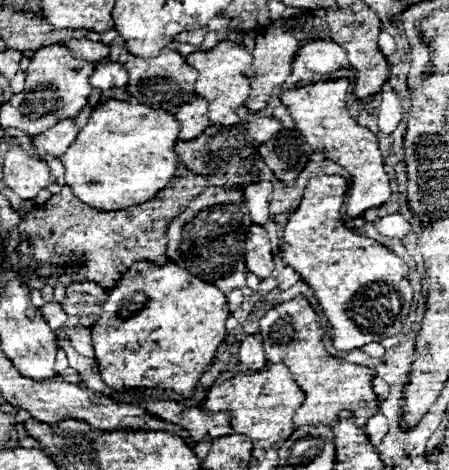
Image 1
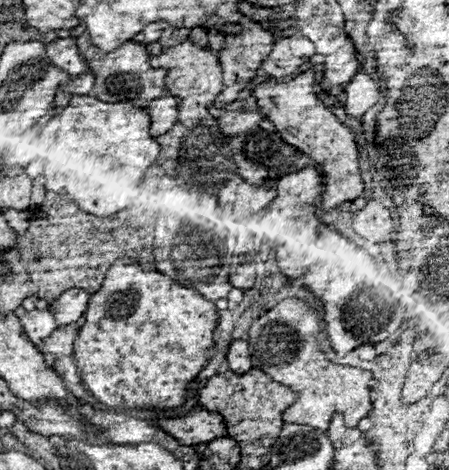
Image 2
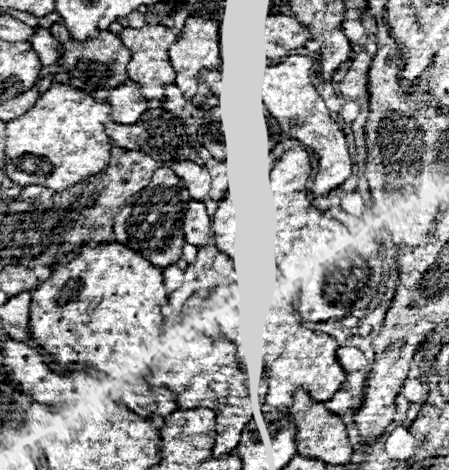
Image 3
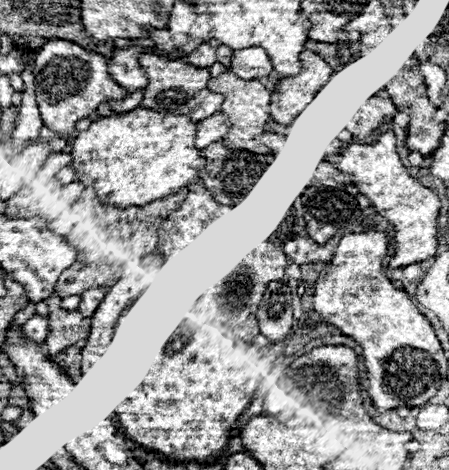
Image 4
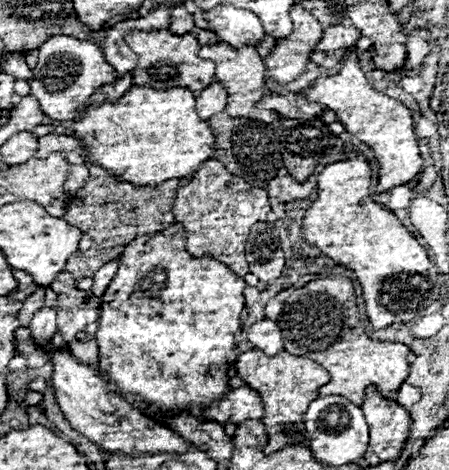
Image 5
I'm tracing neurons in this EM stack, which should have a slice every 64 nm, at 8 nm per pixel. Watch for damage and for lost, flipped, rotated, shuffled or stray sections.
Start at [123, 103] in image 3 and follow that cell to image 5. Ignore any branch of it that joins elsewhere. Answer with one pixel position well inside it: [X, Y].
[214, 99]

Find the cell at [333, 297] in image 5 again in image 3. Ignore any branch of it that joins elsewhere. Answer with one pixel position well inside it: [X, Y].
[295, 359]

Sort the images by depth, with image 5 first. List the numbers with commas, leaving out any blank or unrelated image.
5, 4, 2, 1, 3

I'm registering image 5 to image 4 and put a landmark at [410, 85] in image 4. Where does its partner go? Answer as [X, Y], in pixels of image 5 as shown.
[370, 11]

